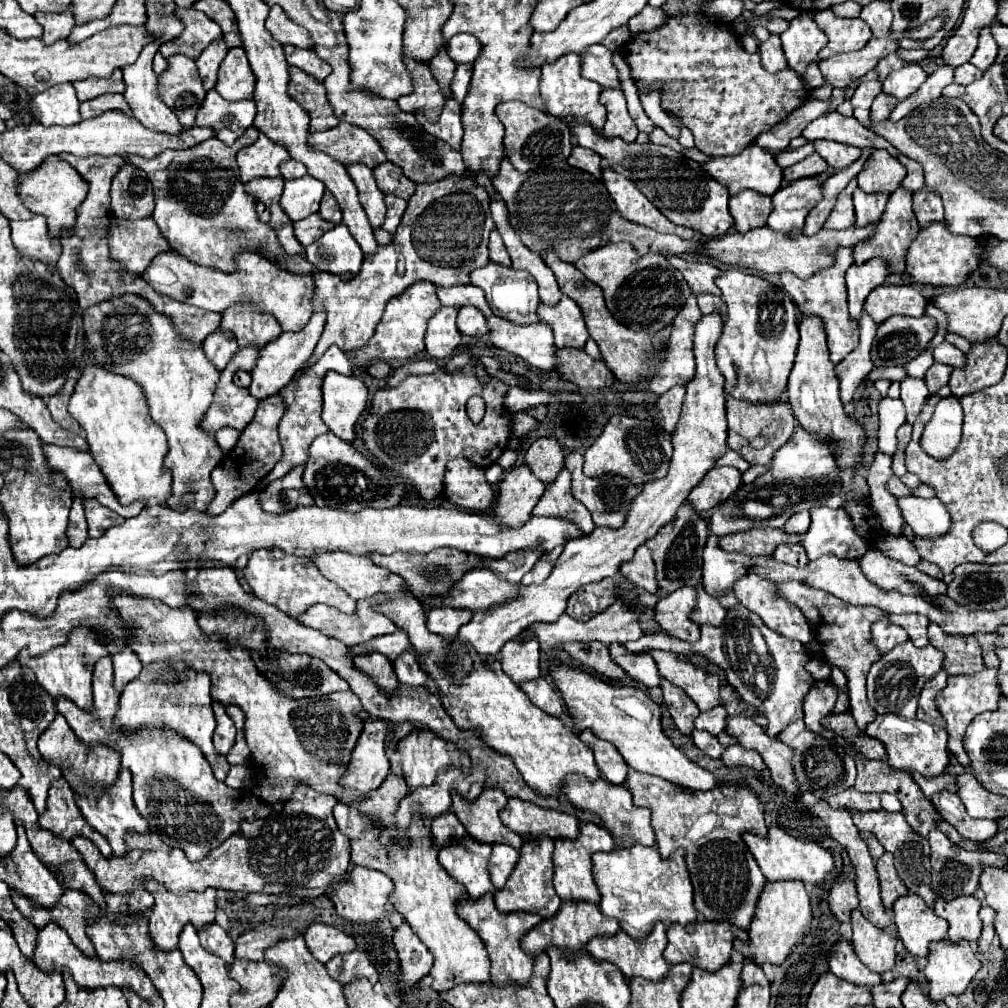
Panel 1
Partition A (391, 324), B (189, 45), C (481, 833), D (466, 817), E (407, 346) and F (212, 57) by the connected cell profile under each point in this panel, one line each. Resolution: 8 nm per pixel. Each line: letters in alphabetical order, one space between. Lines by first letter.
A E
B
C D
F

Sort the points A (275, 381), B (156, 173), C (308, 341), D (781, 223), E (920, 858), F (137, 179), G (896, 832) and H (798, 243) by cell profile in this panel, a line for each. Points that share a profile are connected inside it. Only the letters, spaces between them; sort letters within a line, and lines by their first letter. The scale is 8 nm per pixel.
A C
B
D
E G
F
H

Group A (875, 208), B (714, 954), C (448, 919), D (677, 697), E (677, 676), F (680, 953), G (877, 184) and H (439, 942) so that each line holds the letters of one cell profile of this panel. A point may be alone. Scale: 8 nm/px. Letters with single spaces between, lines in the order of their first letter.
A
B F
C H
D
E
G

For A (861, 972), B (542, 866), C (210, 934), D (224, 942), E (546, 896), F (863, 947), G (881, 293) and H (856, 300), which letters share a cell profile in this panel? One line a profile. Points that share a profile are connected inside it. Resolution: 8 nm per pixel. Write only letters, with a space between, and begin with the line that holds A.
A
B E
C D
F
G
H

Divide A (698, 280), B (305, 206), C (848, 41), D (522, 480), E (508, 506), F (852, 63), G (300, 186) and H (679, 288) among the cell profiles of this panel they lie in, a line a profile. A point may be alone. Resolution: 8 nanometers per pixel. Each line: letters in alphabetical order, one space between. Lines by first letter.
A
B G
C
D E
F
H

